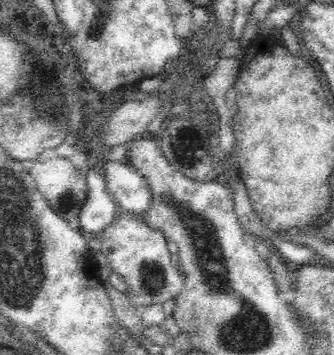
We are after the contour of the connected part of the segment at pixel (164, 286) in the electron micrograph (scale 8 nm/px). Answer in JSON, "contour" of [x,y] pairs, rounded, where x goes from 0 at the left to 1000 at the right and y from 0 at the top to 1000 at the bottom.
{"contour":[[[359,597],[347,623],[287,665],[305,685],[302,707],[326,746],[386,806],[380,839],[401,865],[419,870],[458,854],[488,856],[503,842],[524,845],[548,820],[554,794],[539,780],[533,752],[512,735],[515,715],[500,699],[494,656],[482,645],[446,639],[410,608],[404,600]]]}

